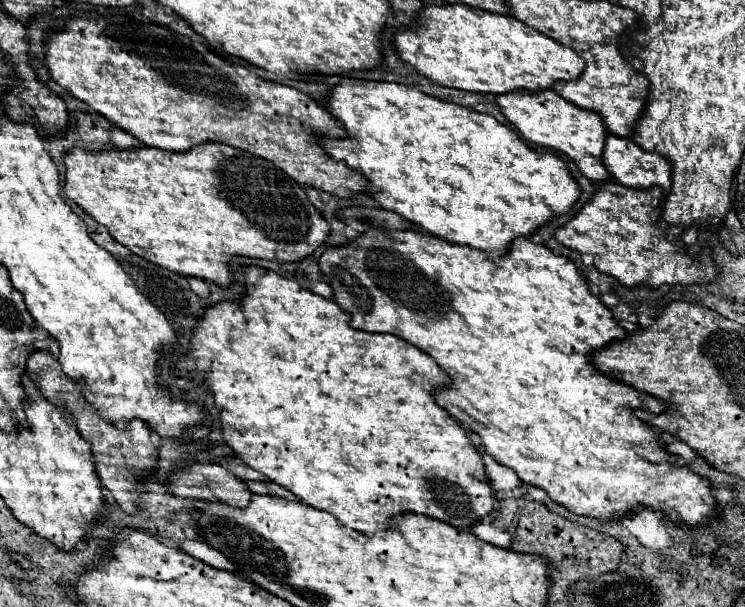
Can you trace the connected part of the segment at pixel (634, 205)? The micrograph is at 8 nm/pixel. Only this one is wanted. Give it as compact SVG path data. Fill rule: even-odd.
M614 180L594 182L594 194L590 200L572 216L564 226L556 228L554 238L566 248L578 250L580 254L590 254L594 266L618 278L624 286L650 284L658 288L662 284L692 284L692 282L710 282L714 280L718 268L714 266L710 252L704 250L700 260L692 260L682 244L666 240L666 228L662 220L650 216L652 210L662 206L662 190L652 188L626 188ZM658 236L658 244L652 238Z

